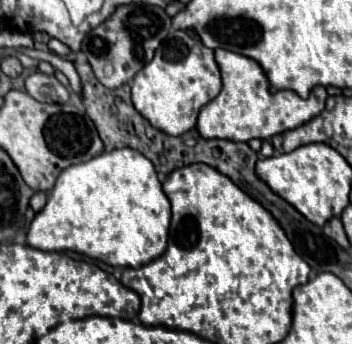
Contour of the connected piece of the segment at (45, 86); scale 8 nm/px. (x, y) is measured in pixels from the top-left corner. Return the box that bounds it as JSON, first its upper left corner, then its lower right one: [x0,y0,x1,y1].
[24,73,70,103]

